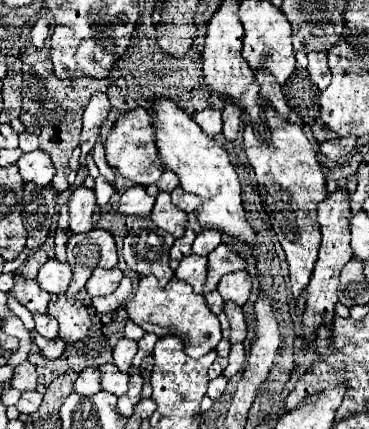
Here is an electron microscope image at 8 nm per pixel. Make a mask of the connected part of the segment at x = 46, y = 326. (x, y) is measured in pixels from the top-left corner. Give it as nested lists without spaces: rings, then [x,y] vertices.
[[[34,314],[34,320],[36,320],[36,332],[44,338],[56,338],[58,336],[58,324],[52,316],[48,314]]]

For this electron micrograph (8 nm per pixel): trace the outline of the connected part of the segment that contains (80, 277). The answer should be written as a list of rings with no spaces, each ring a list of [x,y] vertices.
[[[100,228],[84,234],[72,234],[68,238],[68,264],[72,266],[74,278],[64,296],[72,298],[84,288],[94,268],[116,268],[118,256],[112,234]]]

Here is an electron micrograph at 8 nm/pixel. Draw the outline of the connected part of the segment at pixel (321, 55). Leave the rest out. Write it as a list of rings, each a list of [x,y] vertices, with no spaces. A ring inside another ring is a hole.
[[[308,52],[308,72],[310,72],[312,82],[320,90],[324,90],[330,84],[332,74],[326,64],[326,52]]]

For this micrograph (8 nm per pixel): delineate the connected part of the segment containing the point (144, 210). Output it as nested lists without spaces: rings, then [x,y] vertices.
[[[136,184],[128,188],[122,198],[120,198],[120,216],[138,216],[138,218],[148,218],[154,206],[154,198],[146,194],[146,188]]]

